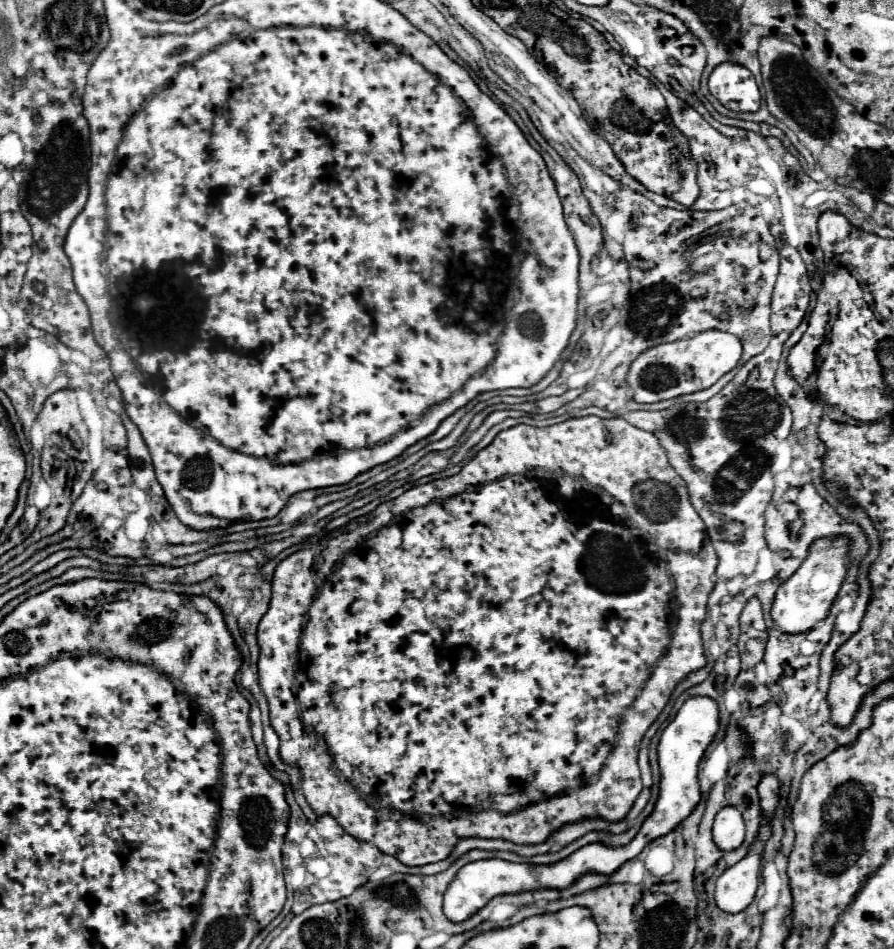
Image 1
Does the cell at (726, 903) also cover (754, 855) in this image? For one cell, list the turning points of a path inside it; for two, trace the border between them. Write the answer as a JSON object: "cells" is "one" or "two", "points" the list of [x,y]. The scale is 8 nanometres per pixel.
{"cells":"one","points":[[740,892]]}

